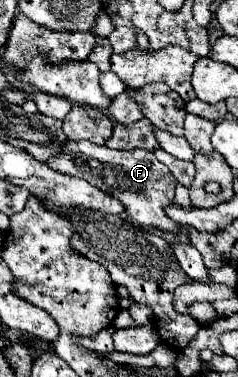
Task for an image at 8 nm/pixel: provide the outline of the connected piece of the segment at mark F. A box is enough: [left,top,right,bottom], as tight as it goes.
[47,142,181,236]

